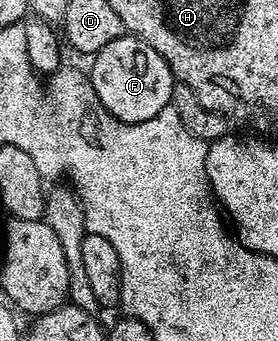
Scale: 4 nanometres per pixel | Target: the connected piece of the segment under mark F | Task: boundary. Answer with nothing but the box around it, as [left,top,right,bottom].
[90,34,174,124]

